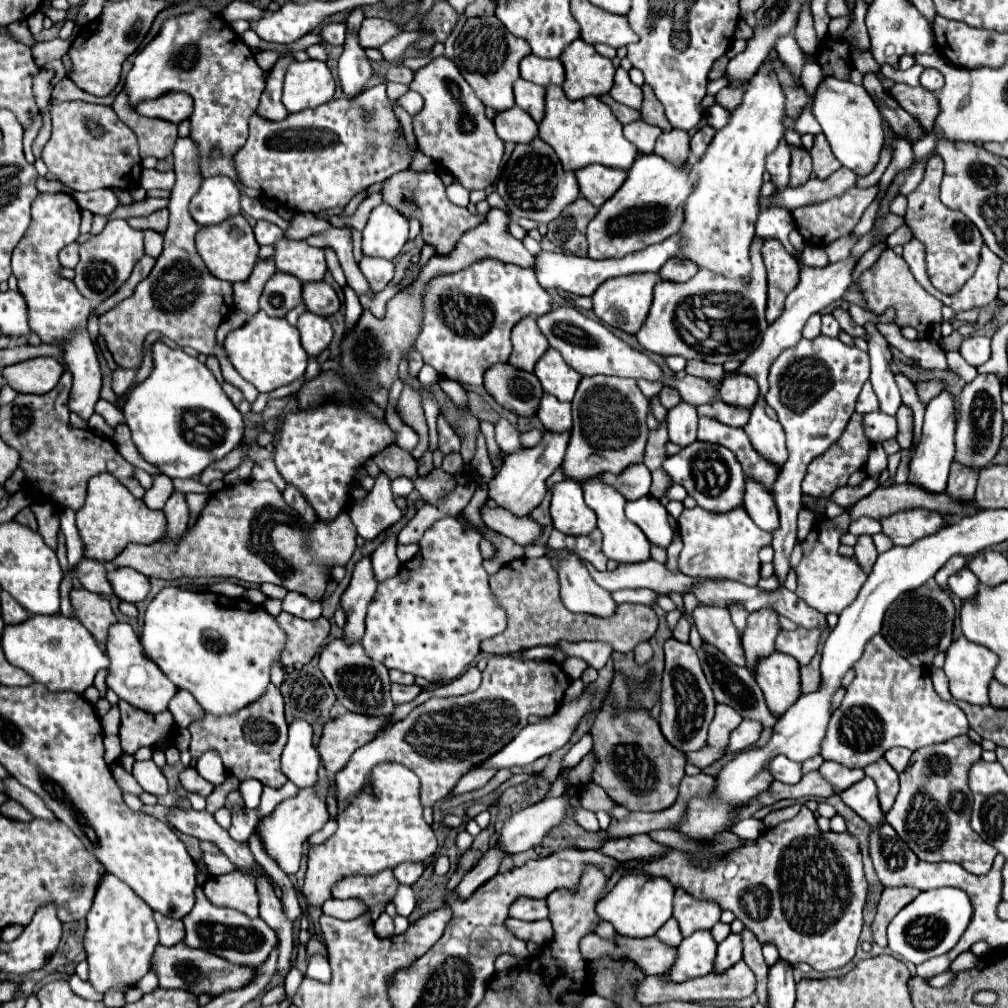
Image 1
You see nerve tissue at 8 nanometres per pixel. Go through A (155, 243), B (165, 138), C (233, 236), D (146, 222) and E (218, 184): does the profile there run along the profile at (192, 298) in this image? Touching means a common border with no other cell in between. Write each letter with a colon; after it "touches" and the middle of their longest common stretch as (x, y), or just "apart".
A: touches (162, 247)
B: touches (173, 147)
C: touches (205, 263)
D: touches (168, 220)
E: touches (189, 203)

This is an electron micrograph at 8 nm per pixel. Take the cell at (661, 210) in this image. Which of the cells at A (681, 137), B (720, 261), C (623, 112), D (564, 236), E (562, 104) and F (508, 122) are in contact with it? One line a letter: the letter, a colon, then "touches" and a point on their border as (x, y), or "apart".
A: touches (669, 161)
B: touches (687, 197)
C: apart
D: touches (585, 231)
E: touches (633, 162)
F: apart

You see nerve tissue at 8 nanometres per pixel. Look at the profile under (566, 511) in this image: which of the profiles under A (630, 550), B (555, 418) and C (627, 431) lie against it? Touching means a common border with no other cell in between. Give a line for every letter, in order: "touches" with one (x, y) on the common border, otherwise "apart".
A: touches (588, 506)
B: apart
C: touches (574, 479)

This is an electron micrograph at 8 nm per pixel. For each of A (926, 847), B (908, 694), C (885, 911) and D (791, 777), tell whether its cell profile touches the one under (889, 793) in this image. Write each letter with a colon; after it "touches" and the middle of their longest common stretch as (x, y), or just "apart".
A: touches (896, 796)
B: touches (873, 763)
C: apart
D: apart

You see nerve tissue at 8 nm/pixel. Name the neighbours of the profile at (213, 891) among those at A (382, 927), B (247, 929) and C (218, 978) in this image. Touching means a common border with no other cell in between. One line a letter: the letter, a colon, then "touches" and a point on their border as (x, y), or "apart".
A: apart
B: touches (223, 906)
C: apart

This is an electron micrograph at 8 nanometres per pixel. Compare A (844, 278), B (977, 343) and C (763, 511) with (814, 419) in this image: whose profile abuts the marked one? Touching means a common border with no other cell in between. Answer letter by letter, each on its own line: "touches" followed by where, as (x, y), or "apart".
A: touches (773, 362)
B: apart
C: touches (776, 509)

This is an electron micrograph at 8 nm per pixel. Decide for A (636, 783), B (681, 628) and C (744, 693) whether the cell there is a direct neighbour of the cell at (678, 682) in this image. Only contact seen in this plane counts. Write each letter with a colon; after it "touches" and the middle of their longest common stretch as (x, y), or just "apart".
A: touches (667, 739)
B: touches (680, 640)
C: touches (705, 677)

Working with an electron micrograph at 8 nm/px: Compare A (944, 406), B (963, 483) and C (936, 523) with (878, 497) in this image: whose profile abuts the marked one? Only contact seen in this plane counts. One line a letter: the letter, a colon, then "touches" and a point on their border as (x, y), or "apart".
A: touches (923, 489)
B: touches (949, 497)
C: touches (910, 507)

